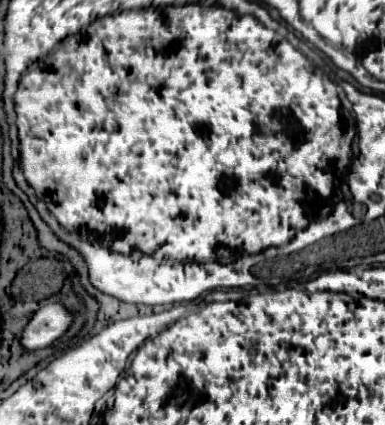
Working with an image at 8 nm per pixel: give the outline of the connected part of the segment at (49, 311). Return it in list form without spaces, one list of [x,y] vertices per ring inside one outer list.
[[[46,304],[26,324],[22,344],[28,350],[46,348],[58,340],[72,326],[72,322],[74,314],[64,304]]]

